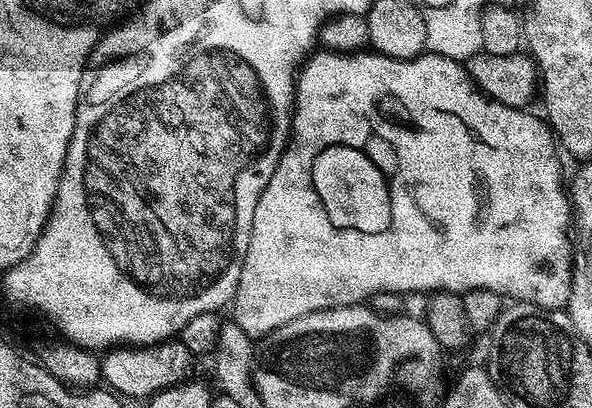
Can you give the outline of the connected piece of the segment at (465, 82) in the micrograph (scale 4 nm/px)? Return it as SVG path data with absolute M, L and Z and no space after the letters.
M315 50L306 57L307 65L298 69L287 149L283 151L273 178L269 178L265 190L259 195L257 210L253 210L249 250L241 266L241 278L233 301L234 323L239 324L249 337L266 338L281 326L310 312L363 304L382 292L462 294L488 288L498 296L512 296L515 302L535 304L539 308L563 308L571 296L573 243L569 235L569 196L565 191L565 180L563 184L559 177L561 152L552 129L542 119L539 121L531 110L510 108L480 92L460 61L434 54L399 60L379 50L367 51Z

